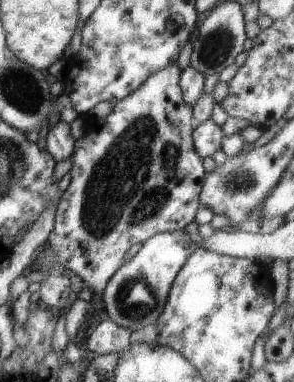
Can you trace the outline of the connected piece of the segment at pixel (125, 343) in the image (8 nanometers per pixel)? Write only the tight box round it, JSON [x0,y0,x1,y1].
[85,316,131,355]

